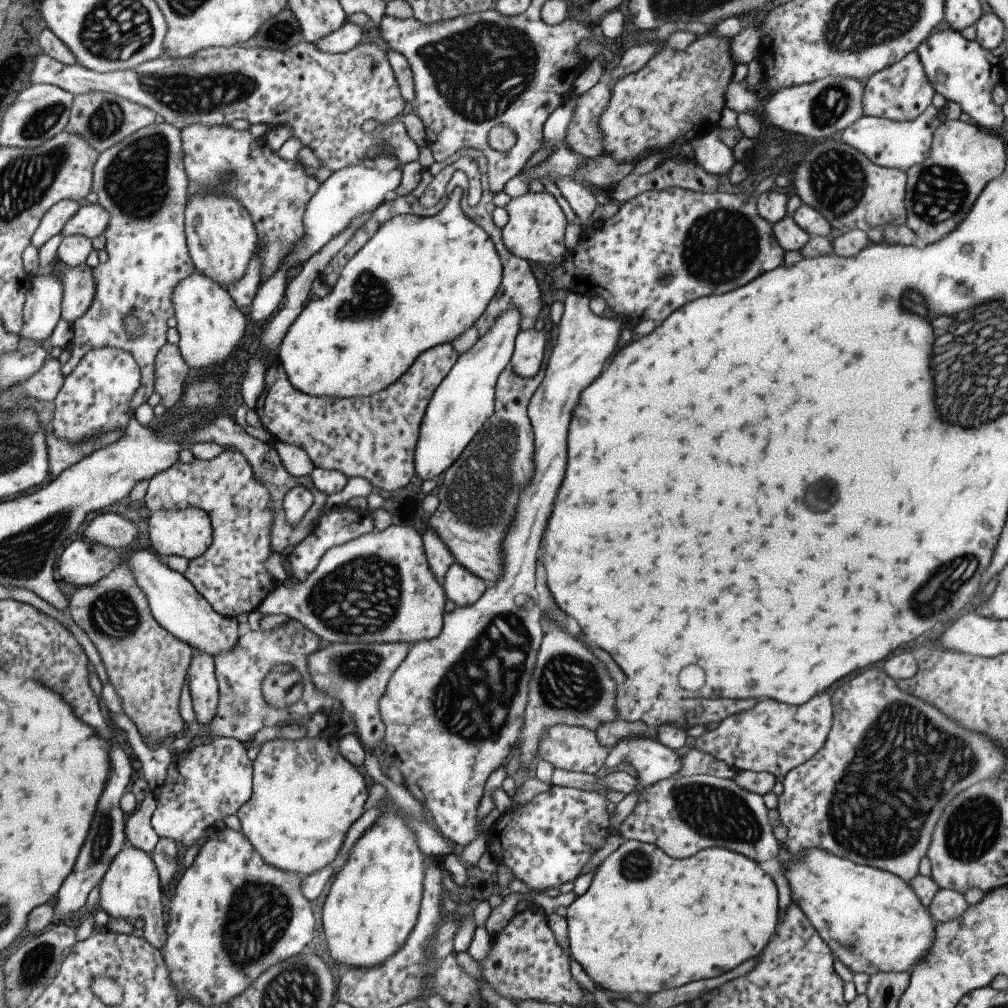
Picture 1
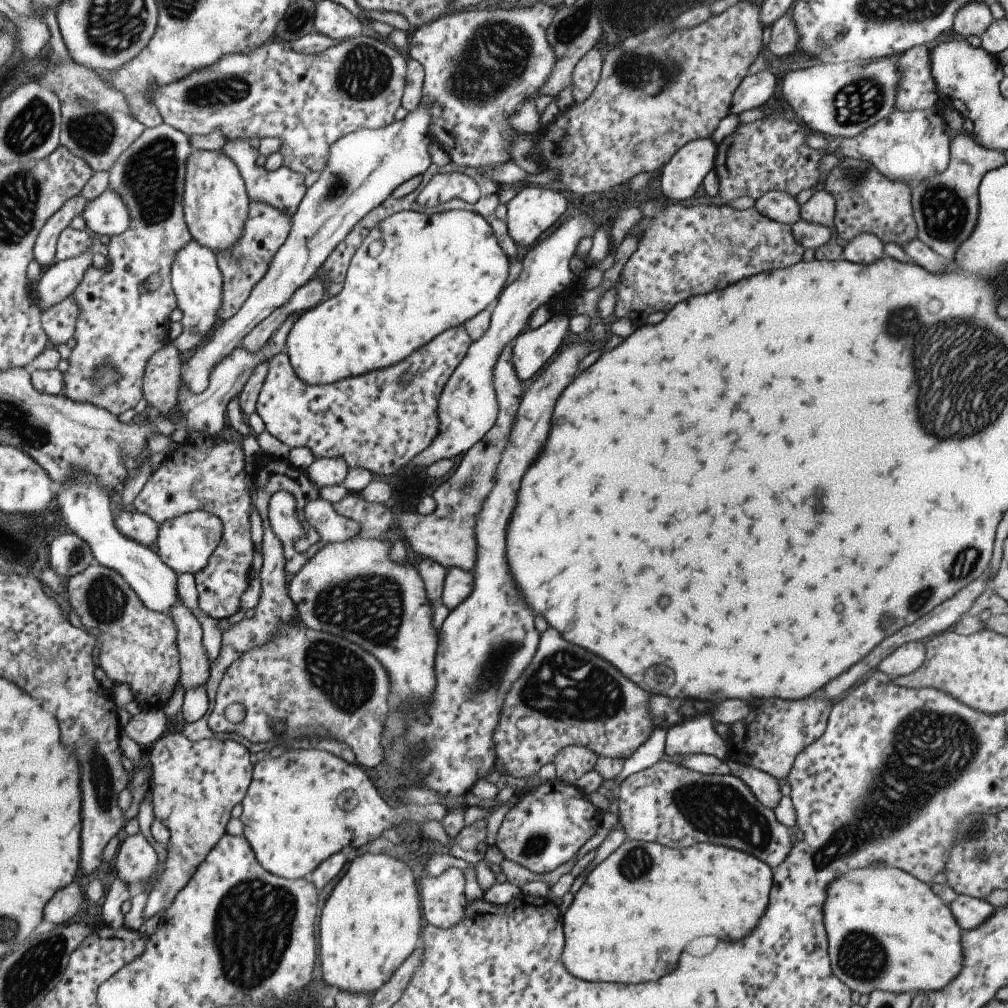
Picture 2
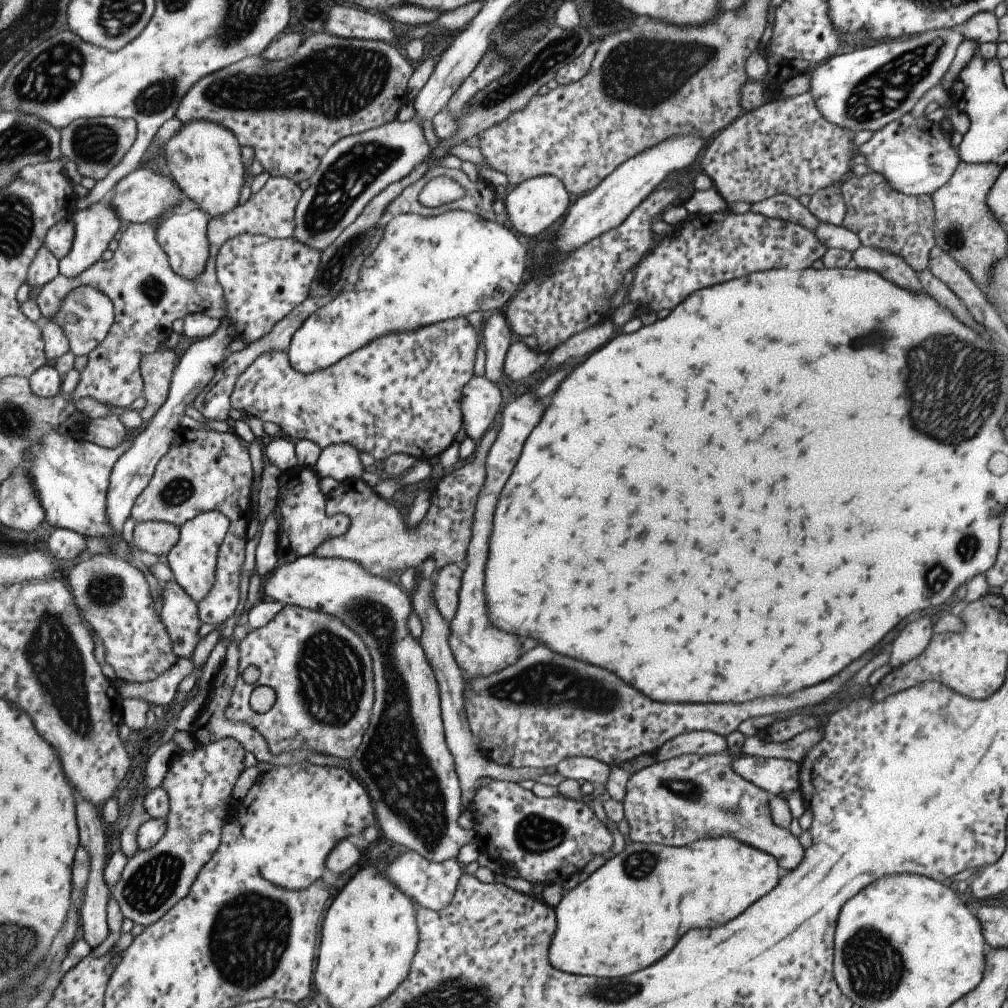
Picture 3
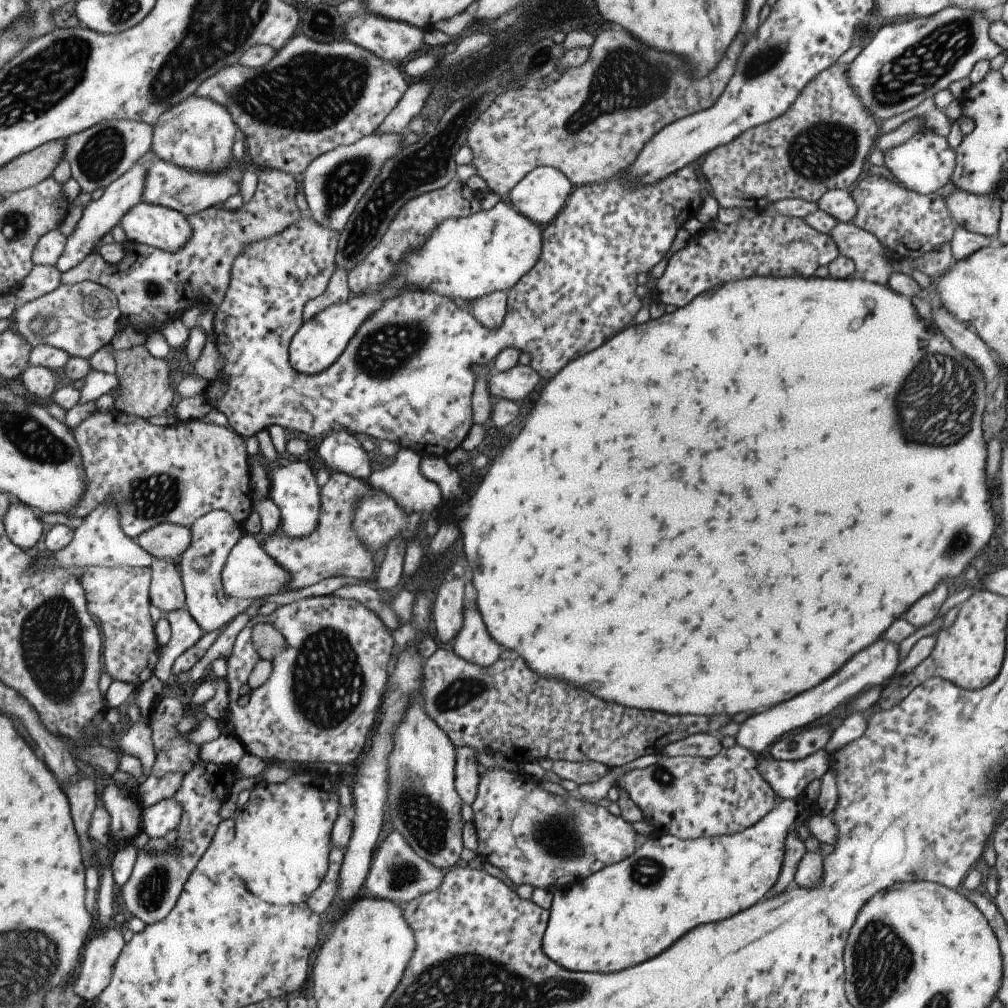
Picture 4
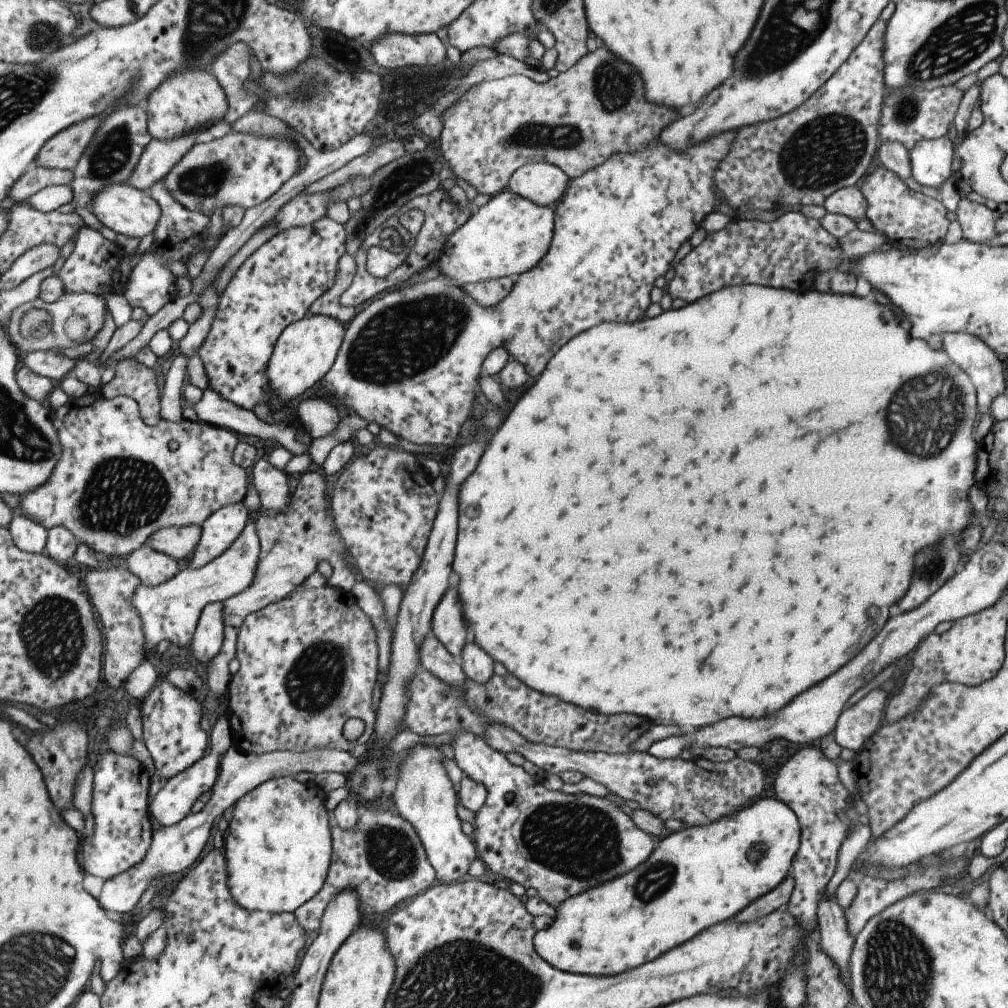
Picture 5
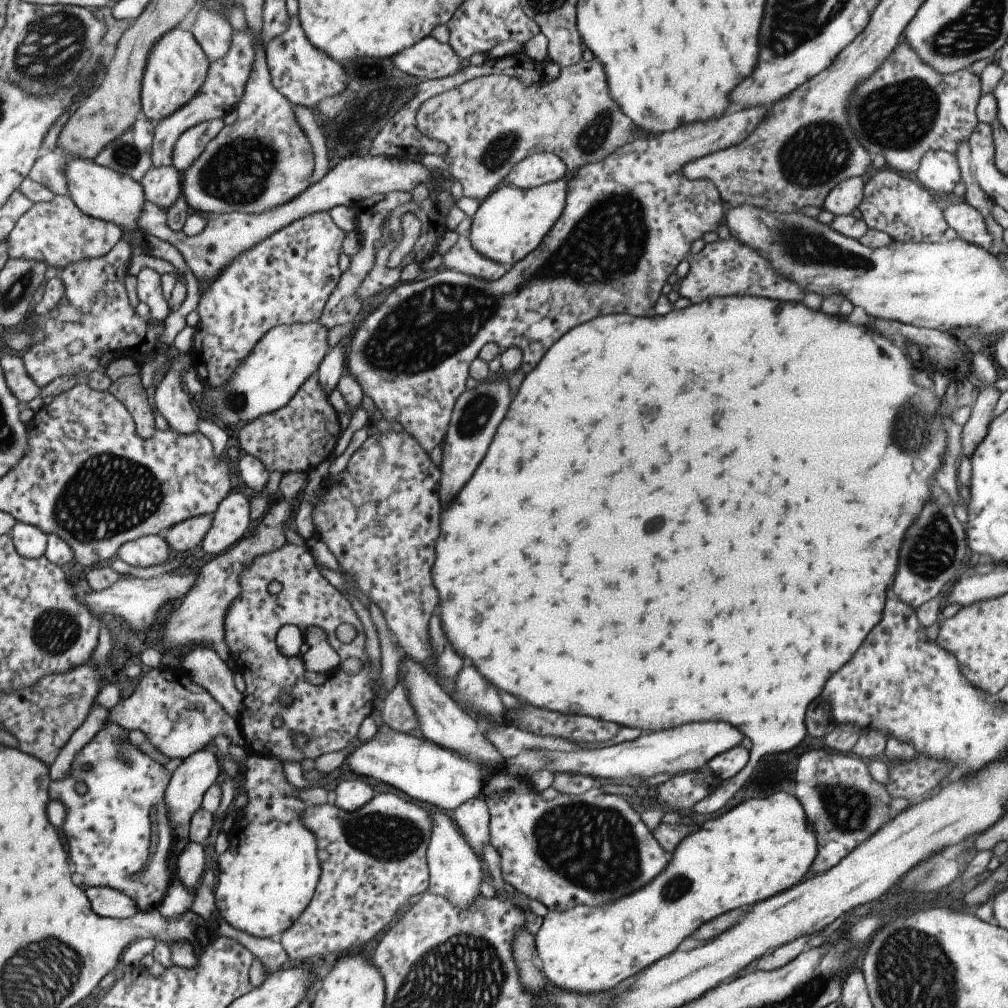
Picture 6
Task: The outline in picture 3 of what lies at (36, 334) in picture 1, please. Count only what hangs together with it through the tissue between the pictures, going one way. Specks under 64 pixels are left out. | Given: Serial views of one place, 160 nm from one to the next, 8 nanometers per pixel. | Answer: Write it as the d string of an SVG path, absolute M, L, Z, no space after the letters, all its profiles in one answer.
M105 197L89 209L74 212L76 222L76 237L71 252L60 259L60 274L69 278L77 278L80 274L89 270L101 256L107 252L109 244L113 242L115 234L122 232L125 224L120 220L114 207L110 204L111 197Z

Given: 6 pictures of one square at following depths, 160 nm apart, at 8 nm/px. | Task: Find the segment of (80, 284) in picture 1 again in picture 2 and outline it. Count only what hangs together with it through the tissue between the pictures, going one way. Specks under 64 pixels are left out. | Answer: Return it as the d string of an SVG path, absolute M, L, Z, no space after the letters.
M71 295L51 309L42 311L42 323L51 344L65 344L74 338L82 306Z

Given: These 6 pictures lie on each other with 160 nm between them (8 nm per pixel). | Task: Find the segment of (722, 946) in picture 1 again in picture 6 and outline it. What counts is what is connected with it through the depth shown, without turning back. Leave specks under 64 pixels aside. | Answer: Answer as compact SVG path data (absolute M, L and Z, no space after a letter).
M775 791L771 795L764 798L748 798L737 804L729 811L711 818L704 823L699 823L698 829L691 831L685 838L682 838L677 846L670 852L668 861L665 863L663 870L656 874L647 886L634 890L626 895L621 895L614 901L609 901L597 906L577 905L573 908L564 910L562 913L553 913L547 911L546 915L542 918L542 924L534 935L534 952L539 970L546 978L547 982L551 983L554 987L559 987L563 990L575 991L576 993L592 993L595 991L604 991L607 989L618 988L626 980L629 980L635 972L647 968L649 964L657 962L659 958L667 956L669 952L673 952L677 948L677 944L681 944L689 932L695 932L703 922L709 922L713 918L717 918L719 914L725 914L733 908L750 907L756 902L761 902L766 898L779 894L789 887L798 883L803 874L810 870L811 863L814 861L817 854L816 840L812 833L812 826L808 824L806 814L803 812L802 806L795 795L786 791Z

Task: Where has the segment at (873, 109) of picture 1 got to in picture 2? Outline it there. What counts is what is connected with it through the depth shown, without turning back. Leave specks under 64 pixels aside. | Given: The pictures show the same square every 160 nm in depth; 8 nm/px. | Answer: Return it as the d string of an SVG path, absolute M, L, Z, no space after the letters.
M925 46L911 47L894 62L897 84L893 91L895 111L925 110L939 100L935 81L930 73L929 51Z

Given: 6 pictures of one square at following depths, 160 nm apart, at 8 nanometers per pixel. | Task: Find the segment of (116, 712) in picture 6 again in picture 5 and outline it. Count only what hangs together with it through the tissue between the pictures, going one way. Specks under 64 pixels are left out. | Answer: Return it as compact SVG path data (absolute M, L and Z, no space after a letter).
M160 680L153 690L140 702L143 722L143 741L154 763L157 776L169 780L201 760L209 748L209 736L199 726L203 708L192 692L184 692L173 684Z

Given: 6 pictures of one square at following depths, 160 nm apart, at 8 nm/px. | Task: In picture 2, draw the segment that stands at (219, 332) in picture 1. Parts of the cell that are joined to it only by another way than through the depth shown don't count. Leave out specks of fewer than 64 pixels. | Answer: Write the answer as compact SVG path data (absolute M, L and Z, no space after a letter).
M191 240L180 251L173 264L172 285L177 297L178 308L183 314L179 321L183 330L173 344L186 353L187 350L201 346L205 336L211 332L211 328L219 320L219 310L222 310L224 303L224 276L218 263L218 255L210 248Z

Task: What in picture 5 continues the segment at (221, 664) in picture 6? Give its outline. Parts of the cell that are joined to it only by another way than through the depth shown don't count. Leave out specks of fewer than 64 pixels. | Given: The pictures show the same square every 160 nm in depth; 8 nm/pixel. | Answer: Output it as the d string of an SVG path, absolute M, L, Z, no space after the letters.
M223 601L207 605L203 609L198 622L198 632L191 646L193 655L200 661L206 670L206 662L213 660L221 646L223 646L223 632L225 632L226 606Z

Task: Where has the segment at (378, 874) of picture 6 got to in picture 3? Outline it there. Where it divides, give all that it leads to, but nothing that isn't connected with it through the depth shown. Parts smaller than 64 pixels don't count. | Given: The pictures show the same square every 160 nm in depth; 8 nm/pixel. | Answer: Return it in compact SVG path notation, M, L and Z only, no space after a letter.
M408 851L391 861L381 874L402 890L417 907L438 911L451 902L461 873L463 872L455 858L434 863L420 857L416 852Z

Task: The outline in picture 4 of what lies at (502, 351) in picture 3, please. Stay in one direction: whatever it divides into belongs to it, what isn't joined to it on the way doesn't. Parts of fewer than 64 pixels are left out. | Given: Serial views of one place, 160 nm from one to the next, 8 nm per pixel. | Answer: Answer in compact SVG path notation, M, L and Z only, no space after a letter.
M492 292L469 302L469 311L481 326L494 331L502 325L508 300L509 293Z

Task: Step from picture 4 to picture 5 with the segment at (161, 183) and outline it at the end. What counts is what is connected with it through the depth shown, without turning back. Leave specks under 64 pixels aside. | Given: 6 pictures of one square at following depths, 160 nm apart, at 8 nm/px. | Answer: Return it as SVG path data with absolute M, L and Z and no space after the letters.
M229 132L223 138L217 138L207 144L197 144L166 177L167 186L173 196L188 210L203 212L211 216L216 208L221 210L227 206L243 206L253 208L273 196L286 181L301 168L302 151L288 138L258 136L241 132Z

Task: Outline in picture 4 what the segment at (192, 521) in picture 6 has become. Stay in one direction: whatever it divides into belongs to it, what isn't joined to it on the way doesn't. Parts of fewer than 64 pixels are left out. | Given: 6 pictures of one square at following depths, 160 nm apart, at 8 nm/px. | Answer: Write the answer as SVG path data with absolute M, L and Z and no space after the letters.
M161 523L146 530L137 537L137 542L148 552L154 554L157 560L172 561L175 564L179 563L181 555L186 551L186 548L191 544L192 530L189 527L178 525L175 523Z

